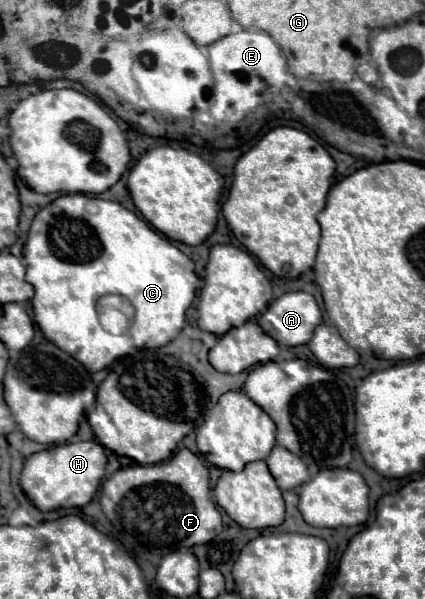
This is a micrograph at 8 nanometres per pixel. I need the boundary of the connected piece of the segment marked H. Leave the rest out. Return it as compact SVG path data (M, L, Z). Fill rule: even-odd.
M78 441L51 446L30 455L24 461L20 485L26 497L40 511L52 511L58 507L84 507L94 499L105 476L106 464L104 447L96 441Z

